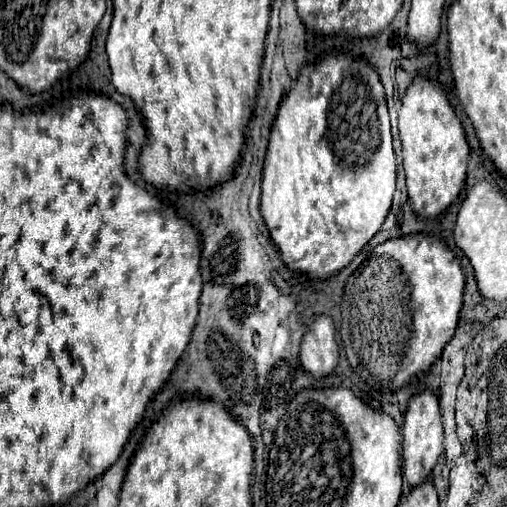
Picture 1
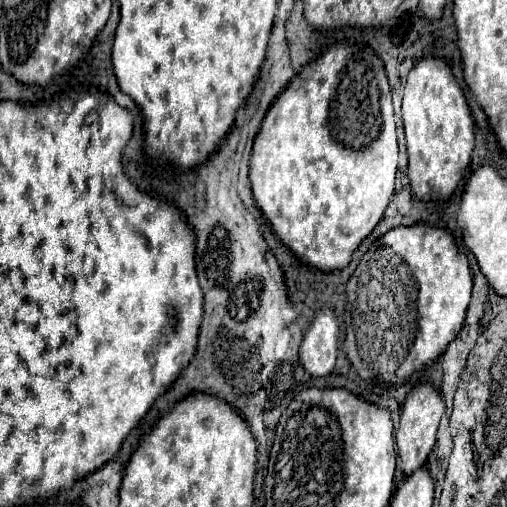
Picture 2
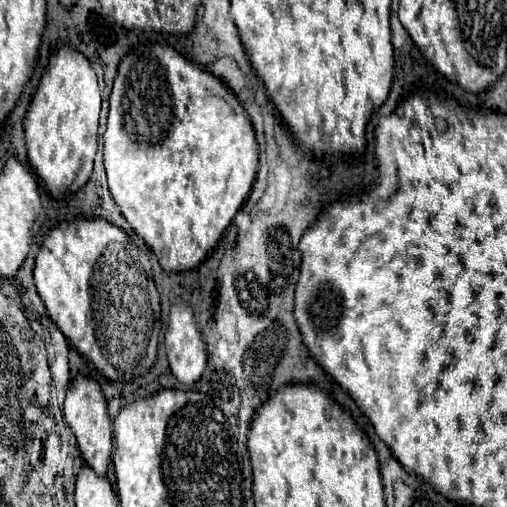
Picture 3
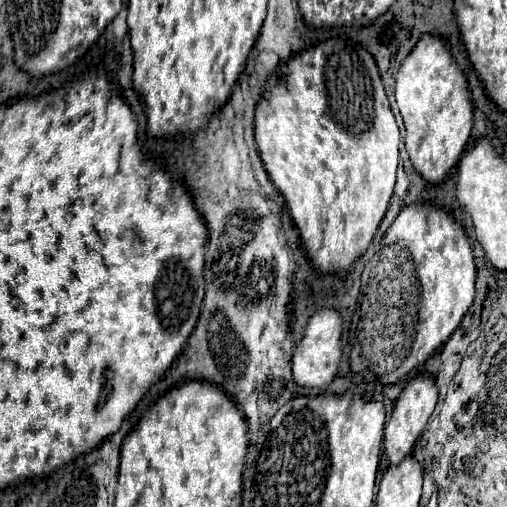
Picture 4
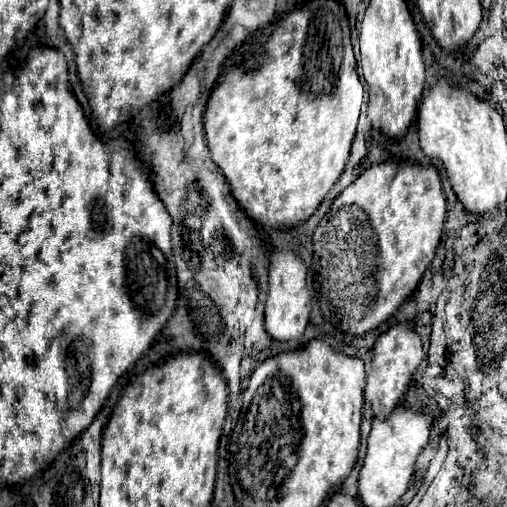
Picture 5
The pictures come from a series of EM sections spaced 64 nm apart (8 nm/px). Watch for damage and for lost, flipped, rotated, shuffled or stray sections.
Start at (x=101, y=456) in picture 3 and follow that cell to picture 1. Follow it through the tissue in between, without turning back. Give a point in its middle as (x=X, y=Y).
(x=422, y=431)

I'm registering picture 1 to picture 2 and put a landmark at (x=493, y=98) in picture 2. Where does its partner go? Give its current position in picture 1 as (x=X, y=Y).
(x=486, y=112)

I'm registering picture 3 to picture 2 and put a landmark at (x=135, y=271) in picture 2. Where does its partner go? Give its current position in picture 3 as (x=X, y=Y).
(x=369, y=271)

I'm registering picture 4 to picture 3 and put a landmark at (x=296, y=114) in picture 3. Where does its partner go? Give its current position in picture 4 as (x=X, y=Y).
(x=218, y=104)

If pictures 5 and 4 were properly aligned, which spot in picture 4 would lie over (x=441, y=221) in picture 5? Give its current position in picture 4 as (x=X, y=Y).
(x=472, y=267)

